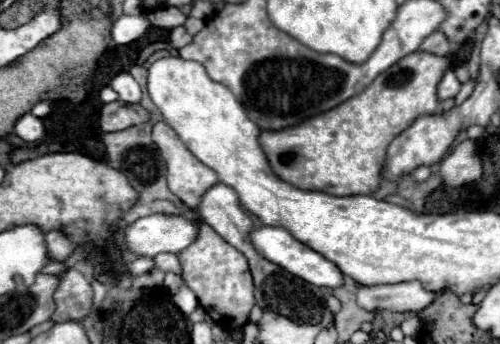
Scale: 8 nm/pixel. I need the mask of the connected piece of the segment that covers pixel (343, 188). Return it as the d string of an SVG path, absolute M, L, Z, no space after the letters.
M415 51L395 63L391 69L381 73L363 93L347 99L345 103L325 111L323 115L311 117L291 129L283 131L261 131L261 145L267 153L267 159L273 171L291 185L307 191L323 191L329 195L361 195L375 193L381 183L383 159L385 151L395 139L395 135L403 133L419 115L435 115L439 109L437 101L437 85L443 79L445 71L451 69L449 57L431 55L425 51Z

